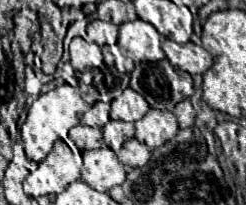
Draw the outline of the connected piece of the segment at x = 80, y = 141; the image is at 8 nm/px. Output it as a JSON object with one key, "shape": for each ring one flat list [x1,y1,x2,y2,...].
{"shape":[[77,124,75,128,69,130,71,140,77,144,77,148,83,150,93,150,93,148,101,148,103,146,103,134,101,128,91,128,91,126,83,126]]}

